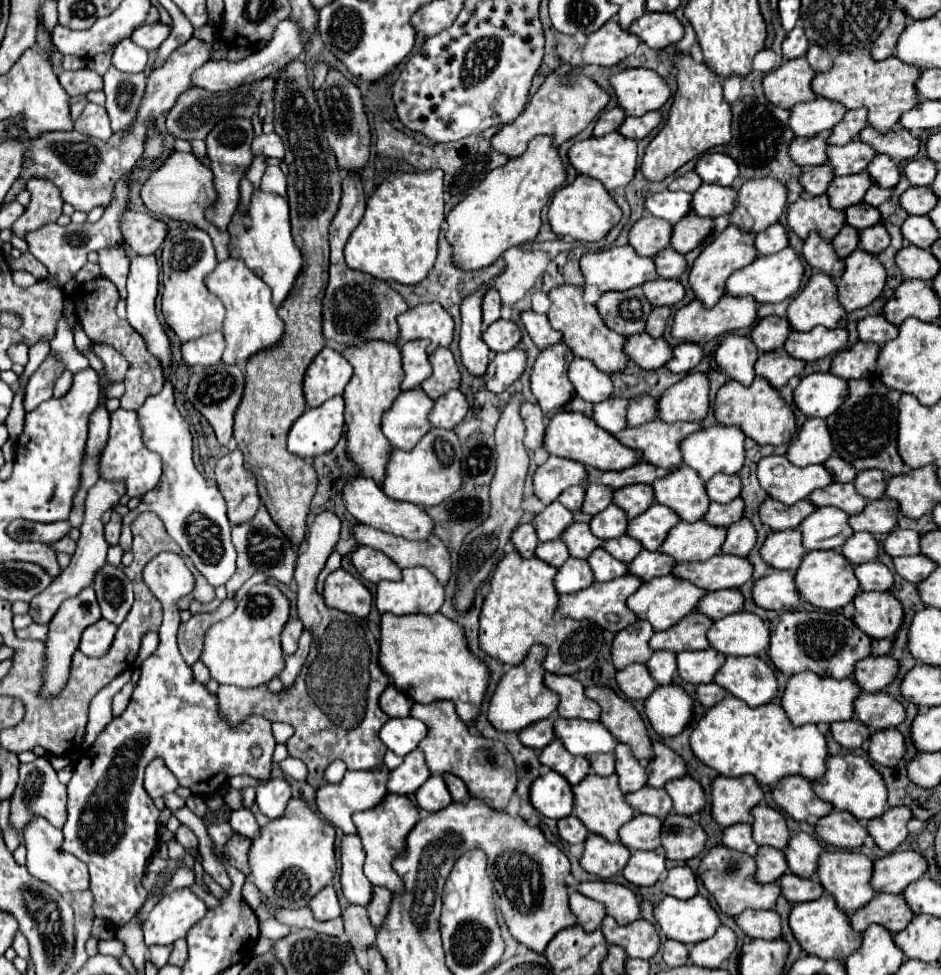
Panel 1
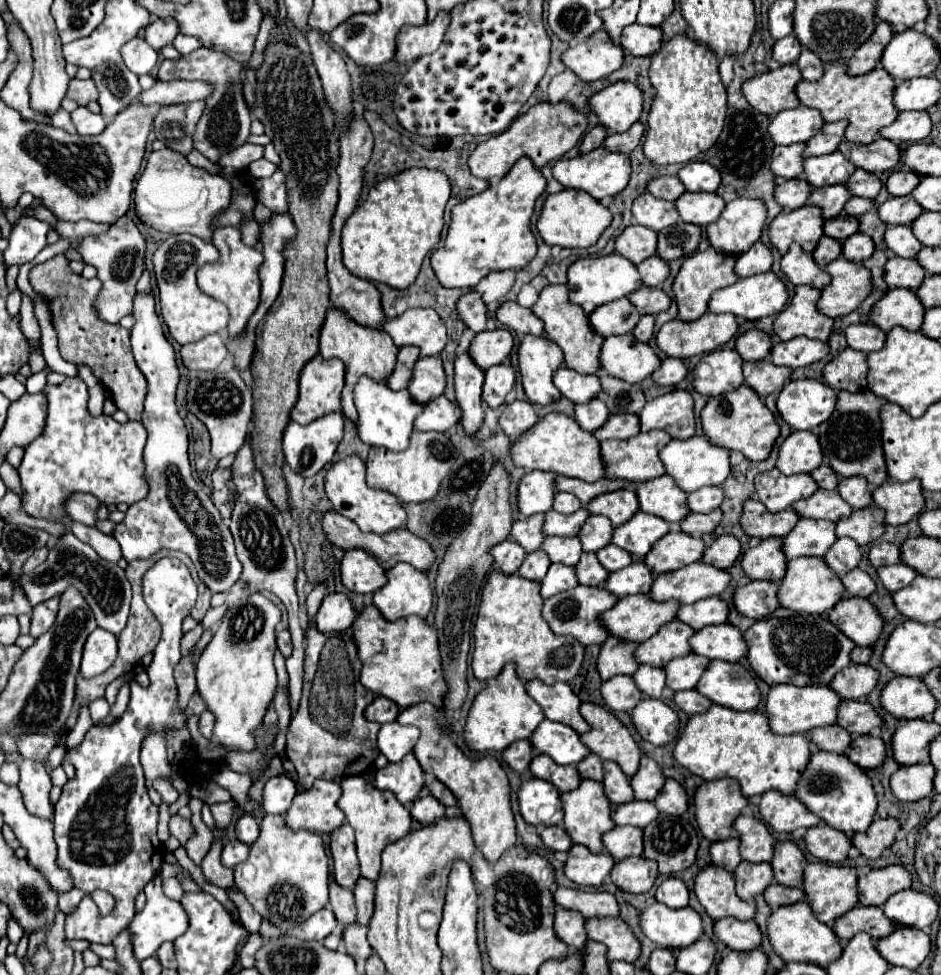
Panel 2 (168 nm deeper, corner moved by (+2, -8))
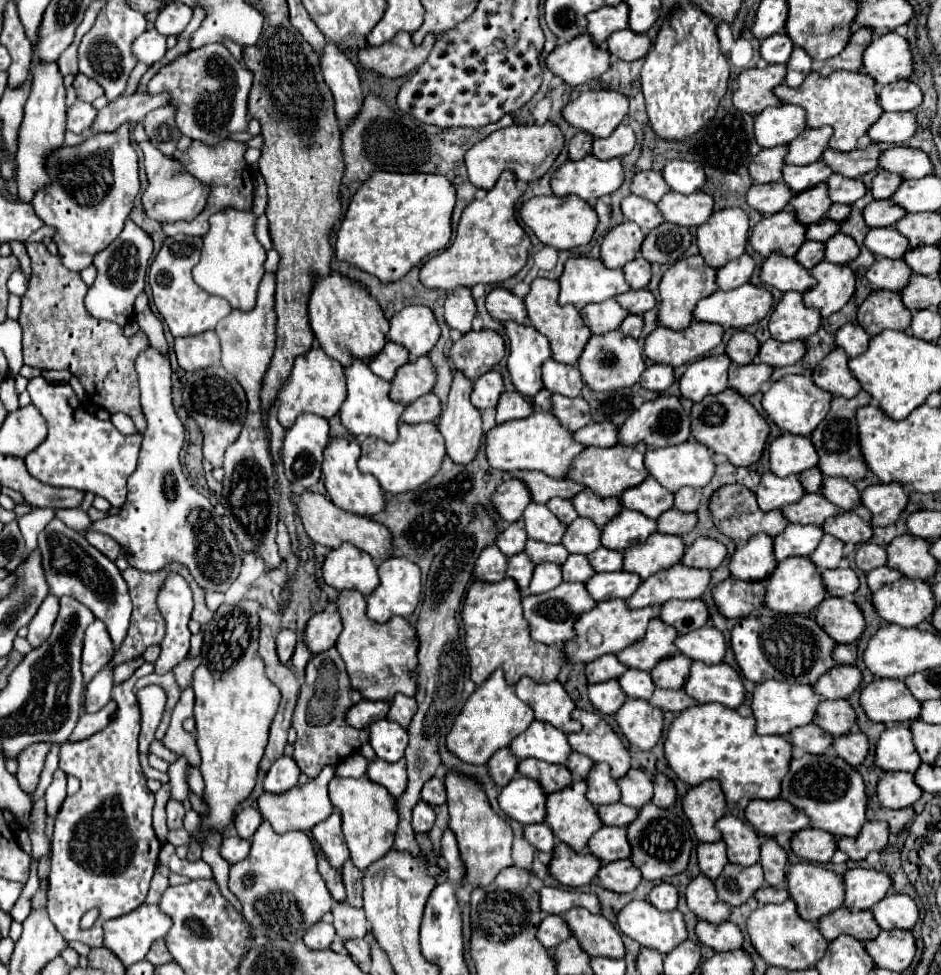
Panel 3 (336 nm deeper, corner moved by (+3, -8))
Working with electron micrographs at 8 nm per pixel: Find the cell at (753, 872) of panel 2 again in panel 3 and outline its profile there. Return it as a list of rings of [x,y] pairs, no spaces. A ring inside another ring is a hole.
[[[727,864],[721,872],[721,876],[715,880],[717,896],[723,902],[727,902],[729,906],[741,906],[761,886],[763,886],[761,864],[753,864],[749,868],[737,866],[737,864]]]

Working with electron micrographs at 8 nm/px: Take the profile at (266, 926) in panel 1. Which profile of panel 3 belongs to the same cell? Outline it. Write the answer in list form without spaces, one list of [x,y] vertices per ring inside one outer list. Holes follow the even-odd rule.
[[[317,922],[313,924],[307,934],[303,936],[303,942],[309,946],[309,948],[329,948],[331,942],[335,938],[335,932],[333,932],[333,926],[331,924],[325,924],[325,922]]]

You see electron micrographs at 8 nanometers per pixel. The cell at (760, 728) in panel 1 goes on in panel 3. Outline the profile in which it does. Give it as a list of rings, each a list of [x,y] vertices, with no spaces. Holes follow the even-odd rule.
[[[699,704],[699,706],[687,708],[685,712],[679,712],[671,722],[665,738],[665,758],[669,768],[677,774],[677,778],[689,786],[697,786],[711,778],[719,780],[729,806],[737,804],[743,796],[747,796],[749,800],[777,798],[781,792],[781,780],[789,772],[791,750],[793,750],[791,742],[785,736],[759,736],[755,732],[753,716],[745,718],[737,710],[729,710],[721,704]]]

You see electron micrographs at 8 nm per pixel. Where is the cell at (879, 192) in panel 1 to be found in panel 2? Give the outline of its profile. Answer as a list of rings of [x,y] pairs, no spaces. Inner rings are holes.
[[[854,196],[854,198],[850,198],[848,200],[848,204],[846,204],[846,214],[850,214],[850,216],[862,216],[862,212],[866,212],[866,208],[872,208],[872,200],[866,200],[866,198],[858,198],[858,196]]]

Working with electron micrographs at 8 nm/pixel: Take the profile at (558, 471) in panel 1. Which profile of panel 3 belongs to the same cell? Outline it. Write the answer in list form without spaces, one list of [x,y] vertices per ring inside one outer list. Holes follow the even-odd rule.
[[[511,478],[499,484],[497,490],[491,494],[491,506],[505,522],[517,522],[529,502],[531,502],[529,490],[519,478]]]

